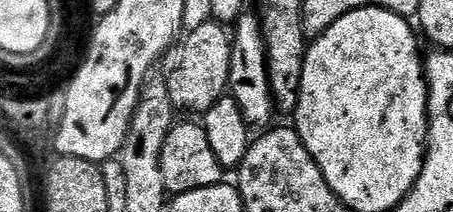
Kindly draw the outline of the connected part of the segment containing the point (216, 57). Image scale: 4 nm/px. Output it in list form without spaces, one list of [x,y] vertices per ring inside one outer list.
[[[217,21],[202,23],[181,36],[180,42],[169,52],[170,75],[165,76],[168,85],[168,95],[172,97],[172,105],[175,112],[191,111],[191,116],[202,117],[206,111],[216,104],[221,97],[227,94],[230,85],[230,48],[232,46],[232,35],[223,24]]]

